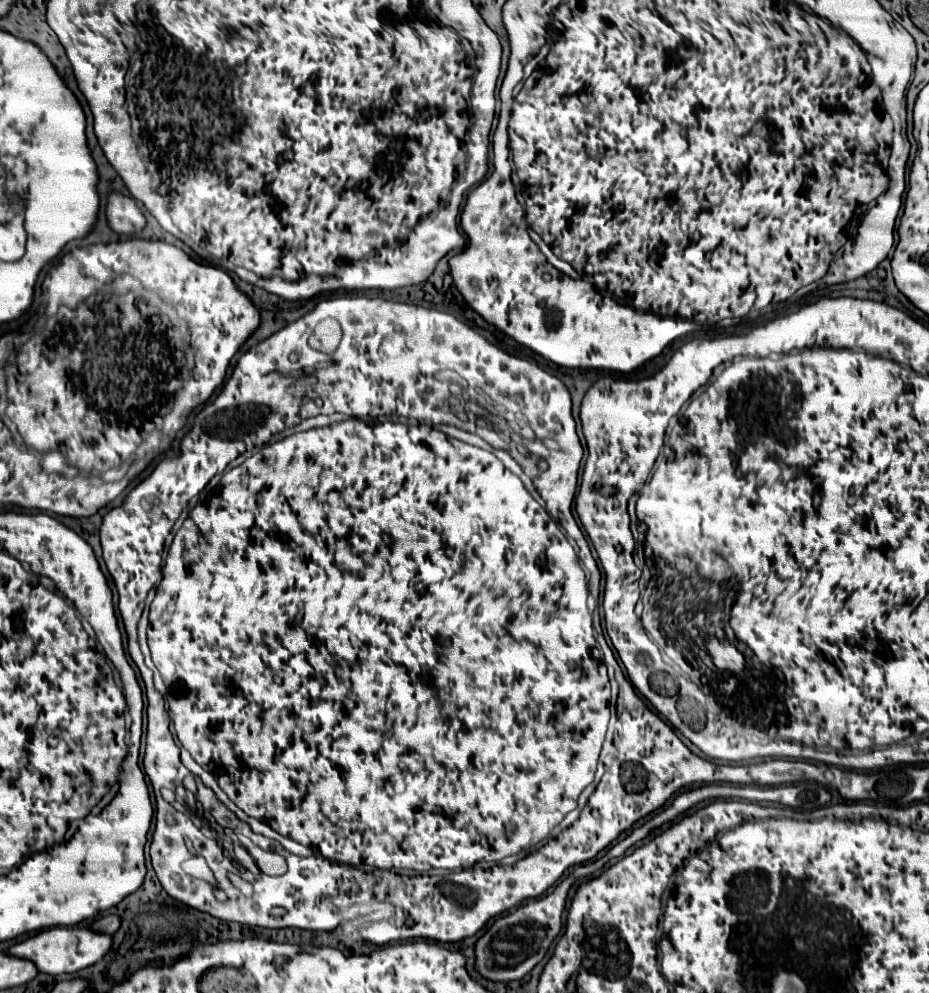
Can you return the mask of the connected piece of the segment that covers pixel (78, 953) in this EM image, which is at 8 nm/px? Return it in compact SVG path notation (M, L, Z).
M48 928L38 932L36 936L26 938L20 944L14 944L8 952L12 952L14 956L24 956L26 960L32 960L44 974L58 976L58 974L76 974L92 966L94 962L102 960L112 948L112 942L114 940L110 934L94 932L92 928Z

